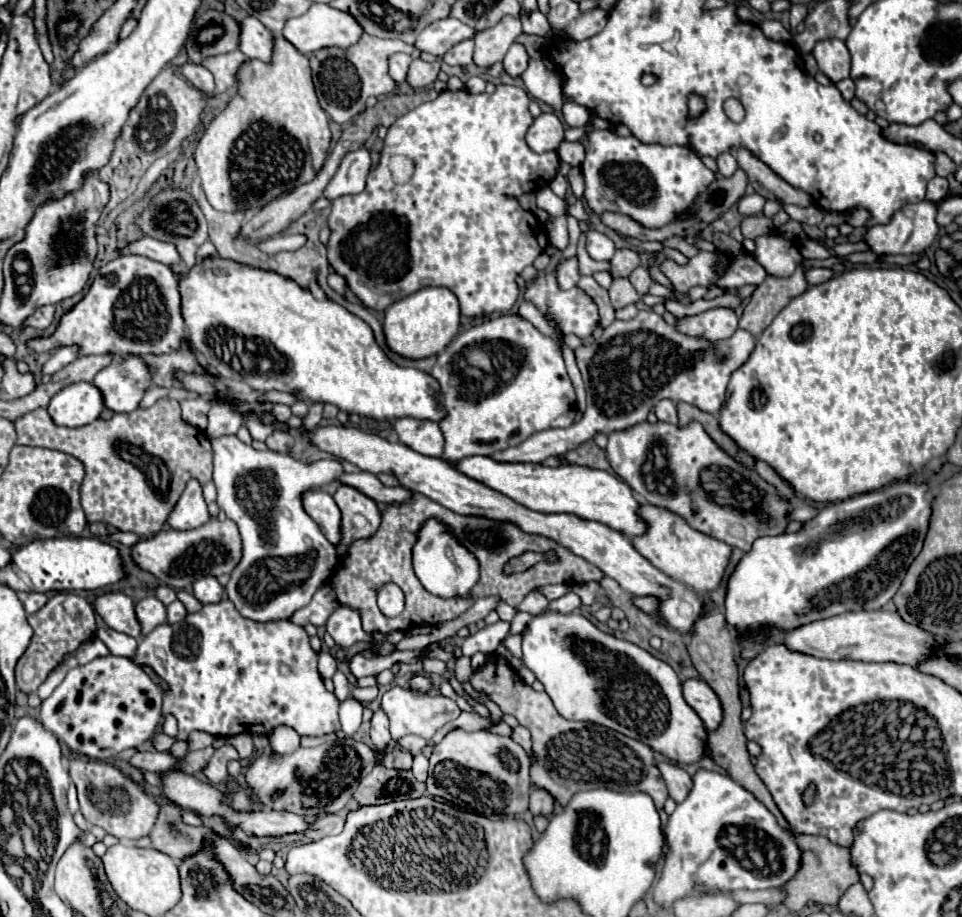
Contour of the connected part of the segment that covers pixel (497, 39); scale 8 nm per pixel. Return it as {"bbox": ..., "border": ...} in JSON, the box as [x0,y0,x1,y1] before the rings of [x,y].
{"bbox":[474,16,522,68],"border":[[[504,16],[498,24],[492,28],[480,30],[474,34],[474,62],[482,68],[492,66],[494,62],[500,62],[504,54],[508,52],[508,46],[520,36],[522,26],[520,20],[514,16]]]}

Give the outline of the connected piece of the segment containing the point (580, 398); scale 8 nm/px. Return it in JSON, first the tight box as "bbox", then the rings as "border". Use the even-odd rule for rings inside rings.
{"bbox":[562,341,587,413],"border":[[[562,341],[562,346],[563,346],[562,354],[563,354],[564,362],[566,365],[566,369],[573,383],[573,386],[575,388],[575,393],[577,396],[576,408],[581,413],[584,413],[587,407],[587,402],[586,402],[587,394],[585,390],[585,384],[583,383],[584,381],[582,379],[580,370],[577,366],[574,352],[568,346],[566,346],[564,341]]]}

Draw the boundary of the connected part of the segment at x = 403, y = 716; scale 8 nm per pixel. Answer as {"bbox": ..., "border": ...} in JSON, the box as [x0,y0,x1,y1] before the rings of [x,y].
{"bbox":[382,686,460,740],"border":[[[394,686],[382,694],[382,708],[390,718],[390,734],[394,740],[400,740],[402,736],[408,736],[408,734],[416,734],[430,740],[438,728],[458,718],[460,714],[460,708],[456,706],[456,702],[444,698],[442,694],[424,694],[416,698],[410,690],[400,686]]]}

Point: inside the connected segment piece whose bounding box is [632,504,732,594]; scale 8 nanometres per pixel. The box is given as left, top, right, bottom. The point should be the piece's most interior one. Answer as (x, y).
(691, 557)

